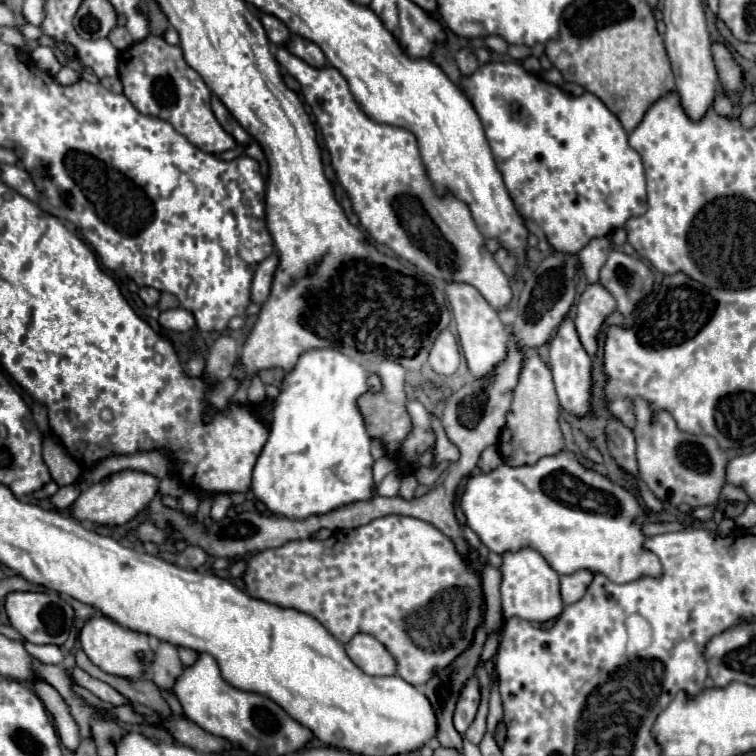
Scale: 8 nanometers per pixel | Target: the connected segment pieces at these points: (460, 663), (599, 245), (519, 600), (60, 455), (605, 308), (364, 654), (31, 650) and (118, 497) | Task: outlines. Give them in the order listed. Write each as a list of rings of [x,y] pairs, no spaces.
[[[482,622],[482,624],[476,628],[476,632],[474,632],[472,644],[470,644],[464,652],[460,652],[446,668],[442,668],[440,672],[436,672],[436,674],[422,686],[424,696],[432,702],[432,708],[434,708],[434,714],[436,714],[436,724],[438,724],[436,738],[438,738],[438,742],[440,742],[442,746],[462,748],[462,736],[460,736],[460,734],[456,732],[456,728],[452,726],[452,714],[454,714],[456,702],[458,702],[458,698],[460,698],[460,690],[462,690],[462,688],[466,686],[466,682],[468,682],[470,678],[474,678],[474,674],[476,674],[484,640],[486,640],[486,626],[484,626],[484,622]]]
[[[602,236],[602,238],[594,238],[586,248],[580,250],[580,262],[582,262],[582,270],[588,278],[588,282],[596,282],[598,280],[598,272],[604,266],[606,258],[610,252],[610,238]]]
[[[520,548],[516,552],[504,552],[500,572],[502,572],[500,598],[502,598],[504,618],[518,616],[530,622],[546,622],[560,616],[562,600],[558,586],[558,572],[552,570],[536,550]]]
[[[50,432],[44,434],[42,446],[44,446],[44,462],[50,470],[52,480],[58,486],[70,486],[70,484],[78,482],[80,466],[68,456],[64,446],[60,446],[60,442]]]
[[[600,282],[590,284],[582,292],[582,296],[578,300],[578,316],[576,316],[574,324],[578,330],[580,342],[590,356],[596,354],[596,350],[598,350],[596,334],[598,334],[604,318],[614,308],[616,308],[616,300],[612,298],[612,294],[608,294],[608,290],[604,290],[604,286],[600,286]]]
[[[370,634],[354,636],[346,646],[348,658],[360,666],[370,676],[392,676],[396,674],[396,658],[386,650],[382,642],[372,638]]]
[[[24,640],[23,642],[27,652],[44,664],[57,665],[64,660],[63,653],[58,646],[54,645],[37,645]]]
[[[140,470],[116,472],[116,474],[108,476],[108,478],[104,478],[102,482],[90,484],[88,488],[82,490],[78,500],[74,502],[74,518],[98,522],[98,524],[104,524],[104,526],[126,524],[144,506],[148,506],[148,502],[152,502],[152,498],[156,498],[158,484],[160,484],[160,480],[156,476],[152,476],[152,474],[148,474],[148,472],[140,472]]]

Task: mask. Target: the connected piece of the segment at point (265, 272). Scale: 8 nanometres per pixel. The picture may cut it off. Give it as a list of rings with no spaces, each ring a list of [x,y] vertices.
[[[270,256],[270,258],[266,258],[264,262],[260,262],[260,266],[258,266],[256,274],[254,274],[254,280],[252,280],[250,302],[254,302],[254,304],[262,304],[264,298],[268,298],[274,270],[276,270],[276,256]]]

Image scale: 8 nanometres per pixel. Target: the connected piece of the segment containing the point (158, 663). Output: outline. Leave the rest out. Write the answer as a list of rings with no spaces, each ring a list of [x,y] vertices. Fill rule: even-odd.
[[[160,642],[154,662],[150,664],[150,678],[156,682],[156,686],[170,690],[174,680],[180,676],[180,672],[182,672],[182,662],[178,658],[176,646]]]

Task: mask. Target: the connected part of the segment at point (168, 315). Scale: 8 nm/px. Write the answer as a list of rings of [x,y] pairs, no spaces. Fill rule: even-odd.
[[[174,308],[174,310],[164,310],[160,312],[158,324],[164,330],[174,330],[174,332],[186,332],[190,328],[194,328],[194,316],[192,312],[184,310],[184,308]]]

